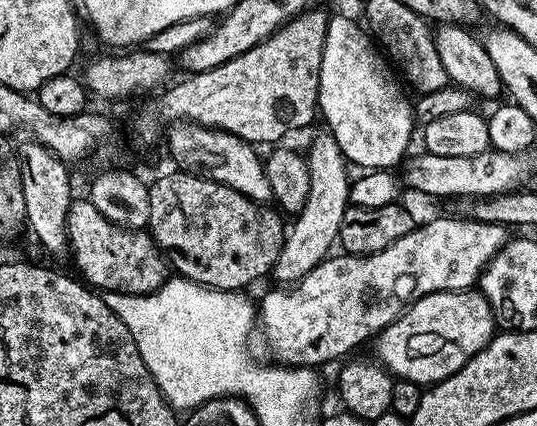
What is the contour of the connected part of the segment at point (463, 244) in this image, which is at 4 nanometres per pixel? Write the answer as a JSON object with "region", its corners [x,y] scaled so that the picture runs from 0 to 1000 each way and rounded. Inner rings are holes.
{"region":[[[855,512],[857,516],[804,516],[799,526],[784,523],[764,549],[756,549],[756,559],[741,559],[741,568],[734,568],[726,577],[719,577],[719,587],[698,592],[687,601],[652,601],[646,596],[613,599],[609,610],[600,613],[596,622],[581,634],[577,643],[570,643],[553,660],[551,669],[536,683],[514,676],[499,683],[480,709],[480,765],[488,770],[488,784],[495,798],[497,812],[503,817],[505,831],[516,843],[516,852],[531,862],[559,864],[588,864],[592,854],[611,854],[616,845],[633,850],[661,822],[669,808],[678,808],[704,789],[709,775],[719,765],[732,761],[747,732],[767,711],[769,704],[784,704],[790,695],[799,695],[810,685],[860,685],[877,678],[881,669],[892,660],[894,641],[901,636],[901,627],[916,613],[920,596],[927,596],[927,587],[935,587],[935,577],[944,573],[950,561],[948,538],[937,526],[914,526],[912,521],[890,521],[870,512]]]}

